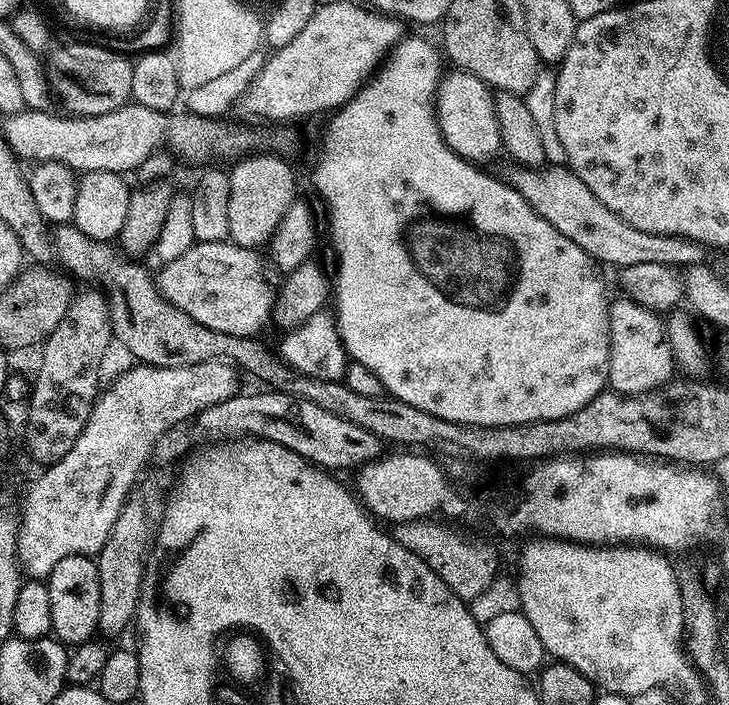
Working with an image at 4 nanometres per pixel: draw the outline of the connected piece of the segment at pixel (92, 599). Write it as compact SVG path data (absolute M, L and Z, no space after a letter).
M67 556L54 566L46 578L50 590L52 632L55 639L68 646L85 644L97 635L100 626L102 590L98 582L96 561L91 556Z

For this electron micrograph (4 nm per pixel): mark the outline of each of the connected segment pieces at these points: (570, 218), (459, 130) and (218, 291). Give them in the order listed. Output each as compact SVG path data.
M567 166L547 167L544 176L530 168L517 167L510 177L510 183L518 194L533 208L558 234L566 234L574 246L578 246L597 265L609 264L613 270L626 266L638 266L645 262L659 262L677 270L687 270L693 264L705 263L705 245L686 236L674 234L646 234L638 226L630 226L626 218L618 218L614 210L605 204Z
M452 70L447 73L440 81L440 88L436 91L436 120L440 124L440 129L444 135L444 141L450 146L450 150L454 150L462 157L477 166L487 165L487 160L492 160L496 155L501 155L502 143L500 141L500 126L499 126L499 114L496 112L496 98L493 89L484 84L478 78L474 78L474 74L469 72L461 72L459 70Z
M228 240L218 242L197 242L186 250L186 254L181 254L179 258L174 258L174 262L163 265L158 272L158 287L161 295L171 304L178 306L194 322L206 326L210 330L218 330L222 334L234 334L235 336L257 335L256 331L265 323L272 319L272 302L274 299L273 285L268 285L268 280L264 277L264 272L260 269L259 251L251 248L243 248L233 244Z

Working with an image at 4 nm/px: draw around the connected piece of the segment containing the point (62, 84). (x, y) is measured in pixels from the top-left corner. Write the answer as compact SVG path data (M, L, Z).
M64 44L54 48L47 53L48 60L46 56L46 77L51 95L60 99L65 113L77 117L101 116L132 100L133 61L125 53L100 44Z

